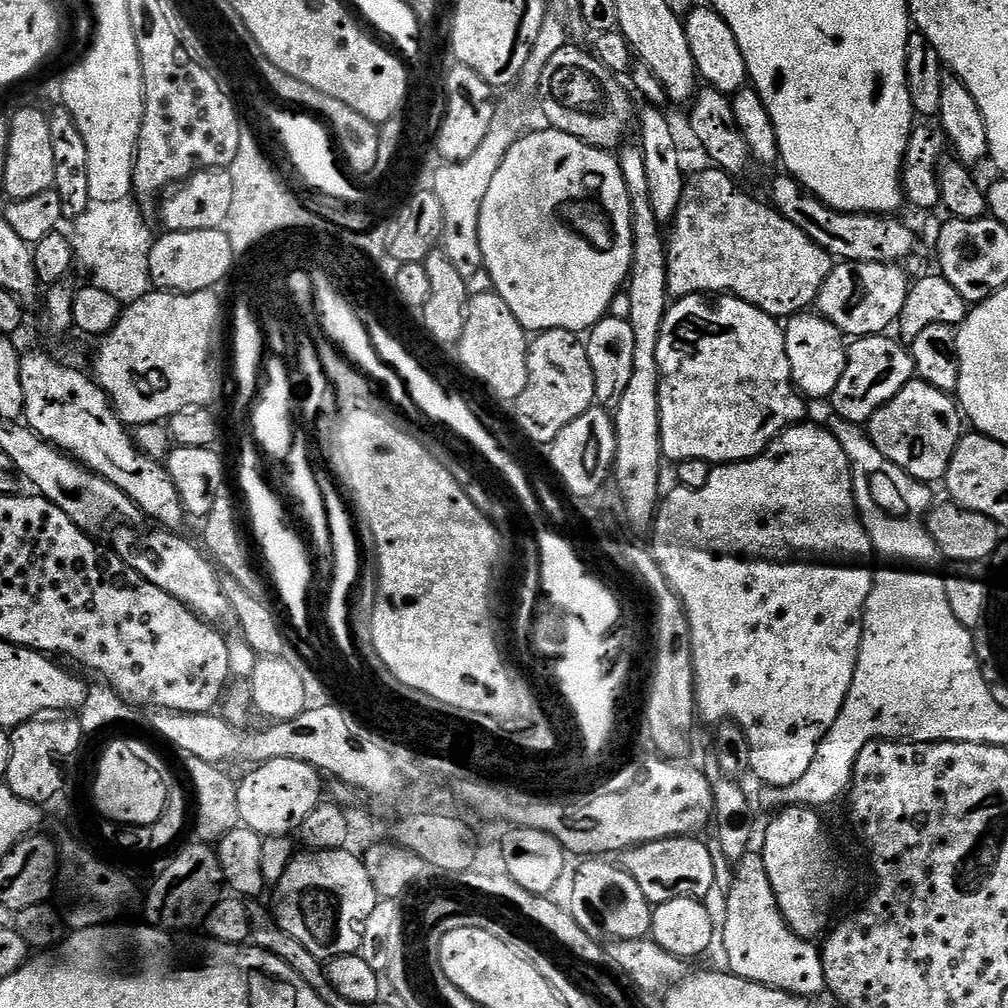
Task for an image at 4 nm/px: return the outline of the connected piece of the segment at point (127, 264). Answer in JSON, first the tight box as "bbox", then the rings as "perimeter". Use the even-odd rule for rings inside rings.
{"bbox":[70,198,151,304],"perimeter":[[[130,198],[118,202],[90,202],[85,214],[74,222],[70,239],[77,260],[94,289],[110,293],[122,304],[140,301],[151,291],[149,256],[145,249],[138,248],[136,230],[143,228],[139,205]]]}

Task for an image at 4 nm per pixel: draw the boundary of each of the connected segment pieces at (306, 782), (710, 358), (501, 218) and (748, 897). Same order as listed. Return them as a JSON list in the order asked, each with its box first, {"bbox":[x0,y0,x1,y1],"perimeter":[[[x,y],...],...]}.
[{"bbox":[238,758,322,838],"perimeter":[[[274,758],[259,765],[238,784],[238,812],[240,824],[265,838],[299,833],[302,822],[322,802],[320,796],[321,773],[306,762],[294,762],[294,758]]]},{"bbox":[658,294,806,466],"perimeter":[[[731,294],[681,296],[669,307],[662,322],[662,330],[658,334],[658,370],[660,371],[660,445],[664,451],[665,461],[705,460],[709,466],[719,466],[736,464],[740,460],[753,460],[781,432],[785,432],[787,428],[796,427],[805,419],[806,400],[797,392],[795,384],[792,383],[792,367],[790,358],[786,358],[786,338],[781,321]]]},{"bbox":[478,126,632,334],"perimeter":[[[551,126],[545,127],[545,132],[532,132],[521,135],[510,146],[506,158],[502,158],[502,166],[494,174],[490,186],[486,190],[486,198],[482,198],[482,214],[478,222],[480,231],[480,245],[482,246],[482,258],[484,259],[483,271],[488,272],[492,279],[491,287],[514,310],[514,318],[529,333],[544,332],[547,328],[565,328],[571,332],[580,334],[585,330],[591,330],[598,321],[609,315],[612,299],[616,291],[625,287],[628,273],[632,270],[632,219],[630,218],[630,198],[626,190],[626,182],[622,178],[619,159],[611,151],[603,148],[592,148],[584,144],[578,138],[570,134],[560,132]]]},{"bbox":[720,850,827,999],"perimeter":[[[750,850],[737,865],[733,886],[726,900],[724,926],[720,928],[720,943],[724,948],[727,969],[733,975],[758,982],[767,988],[780,989],[804,999],[813,999],[827,989],[825,968],[819,947],[800,937],[788,927],[777,905],[763,853]]]}]

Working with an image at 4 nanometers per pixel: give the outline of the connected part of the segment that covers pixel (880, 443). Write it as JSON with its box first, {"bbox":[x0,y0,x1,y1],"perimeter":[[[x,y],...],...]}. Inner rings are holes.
{"bbox":[866,378,962,486],"perimeter":[[[914,378],[890,403],[874,413],[867,421],[866,431],[875,448],[894,466],[932,486],[935,480],[943,481],[948,473],[950,458],[962,435],[960,420],[962,424],[961,409],[949,393]]]}

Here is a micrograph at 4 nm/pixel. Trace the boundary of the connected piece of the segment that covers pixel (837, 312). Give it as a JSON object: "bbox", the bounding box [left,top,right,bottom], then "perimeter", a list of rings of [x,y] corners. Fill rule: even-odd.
{"bbox":[814,260,910,338],"perimeter":[[[845,260],[837,263],[832,269],[830,278],[822,286],[814,305],[819,315],[825,316],[839,332],[848,338],[861,336],[879,336],[889,331],[888,327],[895,325],[900,319],[902,306],[906,306],[906,294],[910,287],[910,279],[903,272],[899,263],[883,264],[882,262],[858,262]]]}

